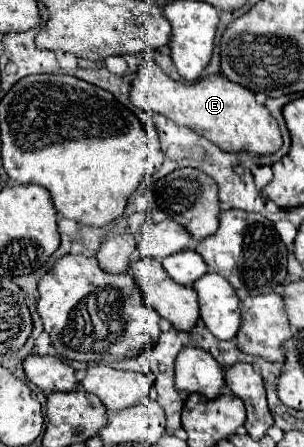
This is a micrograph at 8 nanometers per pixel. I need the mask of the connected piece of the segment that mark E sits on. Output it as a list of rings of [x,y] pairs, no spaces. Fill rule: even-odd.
[[[148,51],[148,61],[137,68],[136,81],[132,81],[130,101],[148,113],[160,113],[178,125],[190,127],[206,137],[222,151],[246,151],[256,155],[270,155],[282,147],[282,133],[270,111],[254,99],[246,87],[228,81],[224,75],[208,75],[196,83],[178,83],[168,77],[152,59],[156,51]]]

